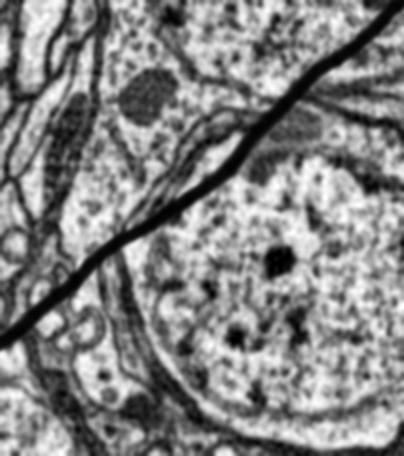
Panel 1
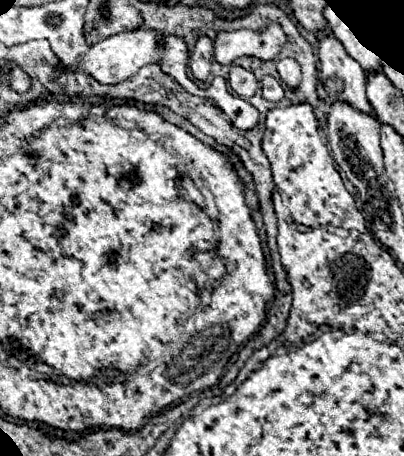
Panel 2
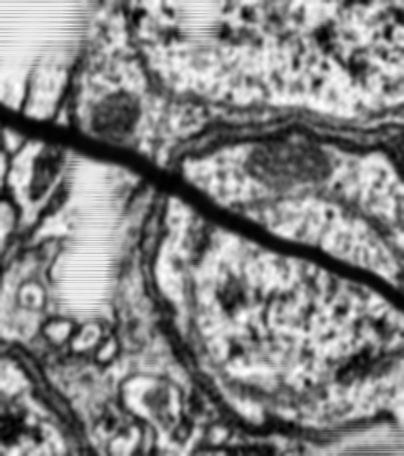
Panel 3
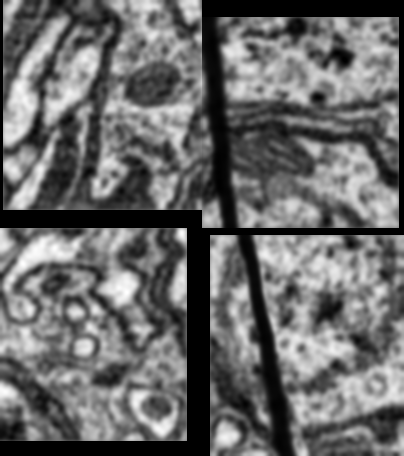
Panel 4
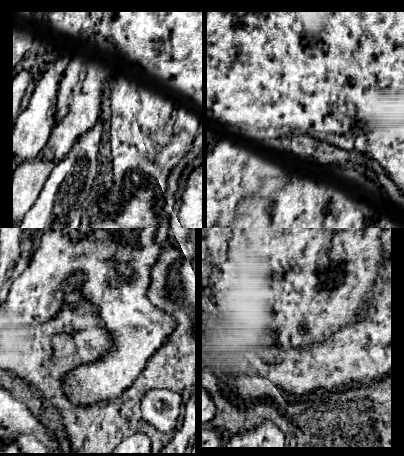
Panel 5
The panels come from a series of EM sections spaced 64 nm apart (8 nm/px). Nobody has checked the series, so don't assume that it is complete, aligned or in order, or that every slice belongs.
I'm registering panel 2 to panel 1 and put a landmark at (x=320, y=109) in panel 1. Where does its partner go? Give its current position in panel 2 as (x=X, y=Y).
(x=186, y=394)

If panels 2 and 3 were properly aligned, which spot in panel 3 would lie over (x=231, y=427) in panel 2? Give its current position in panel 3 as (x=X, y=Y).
(x=315, y=79)

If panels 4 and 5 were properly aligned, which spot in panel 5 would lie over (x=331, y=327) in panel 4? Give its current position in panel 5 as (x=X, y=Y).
(x=333, y=295)

